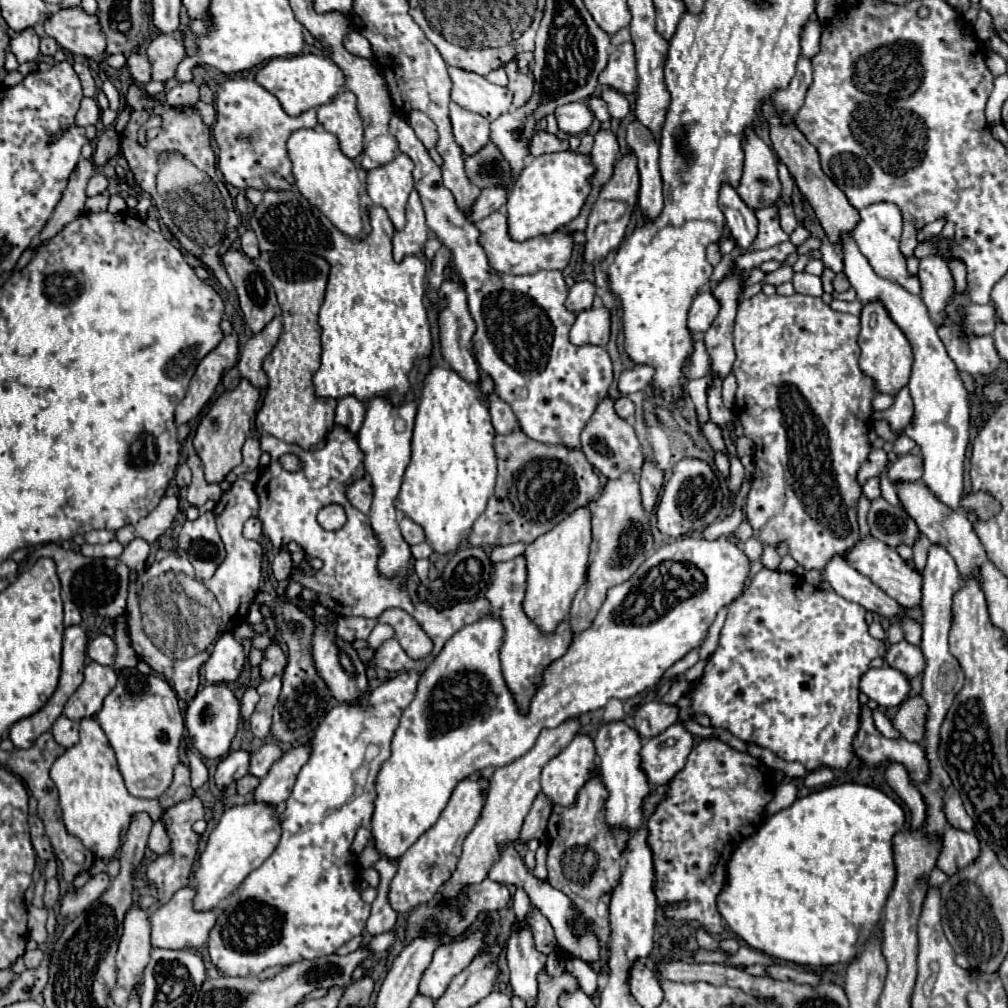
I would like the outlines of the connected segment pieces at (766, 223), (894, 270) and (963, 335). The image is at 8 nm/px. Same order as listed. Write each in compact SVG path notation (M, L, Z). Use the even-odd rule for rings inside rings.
M775 203L755 209L755 215L757 215L757 221L759 221L759 233L757 233L755 241L747 249L741 249L737 245L731 253L731 257L737 257L741 253L753 253L753 251L759 251L759 249L769 249L777 243L789 241L789 235L781 229L779 221L775 219Z
M873 203L859 211L861 221L853 229L853 239L857 241L861 253L867 257L871 267L877 275L883 279L889 279L901 287L905 287L911 295L921 295L921 283L919 279L907 269L907 261L899 249L899 237L901 237L901 211L893 203Z
M955 291L951 301L947 303L943 315L945 315L945 321L937 327L937 335L941 337L949 357L955 361L955 365L961 369L961 371L973 371L977 375L989 375L993 373L999 363L1001 363L1001 357L997 355L997 349L993 345L993 337L991 335L981 335L981 337L975 337L975 335L969 335L963 321L965 321L965 315L963 315L963 307L967 307L971 303L969 299L969 291Z

